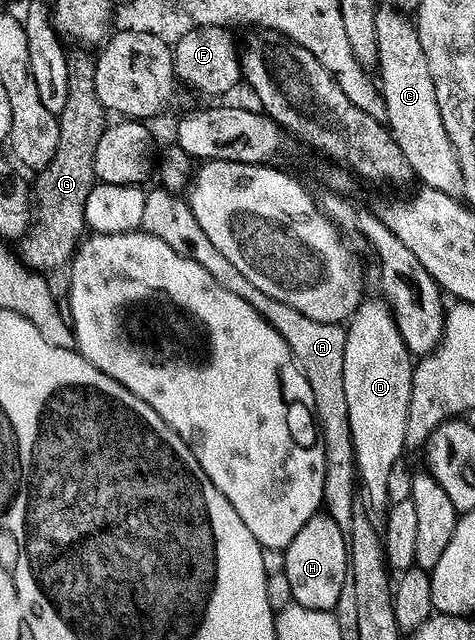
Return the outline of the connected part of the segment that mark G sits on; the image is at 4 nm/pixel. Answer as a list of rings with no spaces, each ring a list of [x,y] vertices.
[[[72,57],[68,64],[68,100],[64,110],[57,115],[59,119],[59,139],[57,140],[57,152],[53,152],[53,160],[38,171],[39,178],[33,182],[33,202],[37,207],[37,221],[28,229],[22,238],[18,239],[17,255],[28,269],[33,271],[48,272],[54,266],[59,266],[72,257],[73,251],[78,247],[85,234],[87,225],[85,218],[85,204],[90,190],[96,186],[97,179],[94,172],[94,157],[97,153],[97,144],[109,125],[109,112],[101,104],[101,100],[95,91],[95,63],[89,57]]]

